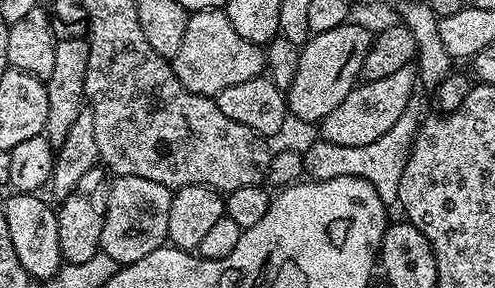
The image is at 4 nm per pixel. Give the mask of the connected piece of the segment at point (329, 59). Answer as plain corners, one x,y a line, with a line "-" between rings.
356,21
339,25
339,29
327,29
327,33
310,34
309,40
300,48
295,77
287,92
290,116
294,120
302,119
305,123
317,125
327,117
327,113
331,113
331,109
339,109
339,105
343,105
343,97
347,97
359,82
361,66
374,38
372,30
369,32

